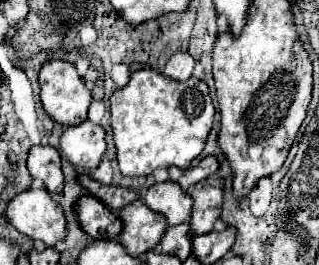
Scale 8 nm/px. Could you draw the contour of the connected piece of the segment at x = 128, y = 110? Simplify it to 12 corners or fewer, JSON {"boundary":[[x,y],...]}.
{"boundary":[[151,68],[111,96],[123,176],[189,168],[215,108]]}

